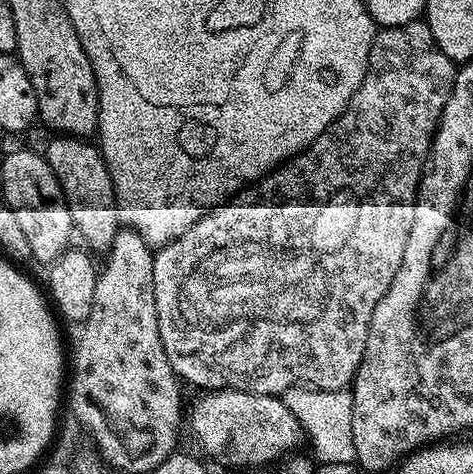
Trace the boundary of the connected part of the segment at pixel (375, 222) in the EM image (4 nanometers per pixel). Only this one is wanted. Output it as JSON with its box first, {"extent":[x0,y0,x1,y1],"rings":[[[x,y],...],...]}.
{"extent":[154,18,455,396],"rings":[[[419,18],[395,28],[382,28],[372,42],[366,73],[350,104],[330,123],[324,134],[314,139],[307,151],[299,152],[275,168],[269,176],[263,176],[245,194],[209,209],[180,238],[157,249],[154,254],[154,297],[156,318],[160,322],[160,342],[164,342],[168,362],[172,362],[179,377],[187,376],[198,387],[206,388],[204,390],[231,388],[237,392],[255,392],[265,396],[281,393],[287,384],[293,382],[307,382],[333,390],[343,389],[353,379],[364,354],[372,310],[376,310],[376,302],[380,302],[386,293],[404,258],[404,246],[408,246],[422,173],[428,167],[434,134],[454,89],[455,71],[455,61],[450,60],[440,46],[436,46],[436,38],[432,38],[432,30],[425,19]]]}

